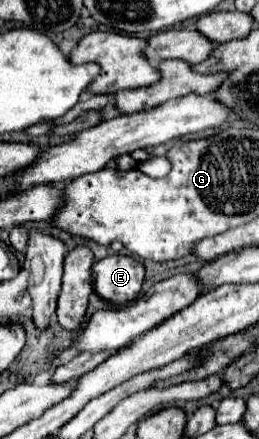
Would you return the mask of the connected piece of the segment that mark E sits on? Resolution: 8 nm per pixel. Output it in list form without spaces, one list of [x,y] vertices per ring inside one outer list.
[[[109,255],[93,263],[95,293],[113,305],[131,303],[141,291],[143,277],[143,263],[127,255]]]

